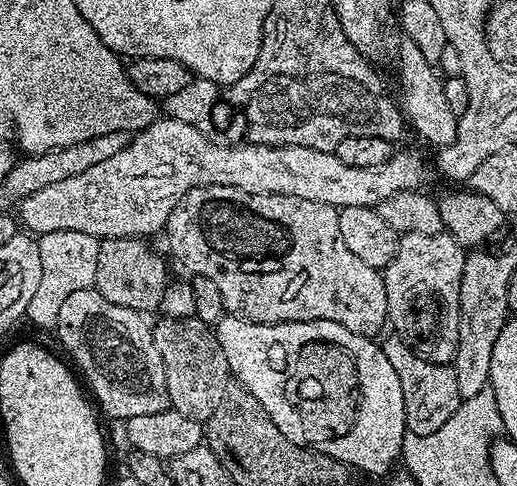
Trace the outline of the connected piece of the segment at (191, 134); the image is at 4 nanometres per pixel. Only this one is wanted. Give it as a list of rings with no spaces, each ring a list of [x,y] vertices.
[[[159,117],[154,123],[146,123],[142,131],[136,132],[132,136],[129,144],[119,150],[115,157],[107,157],[107,161],[99,161],[99,165],[91,165],[91,169],[83,169],[83,173],[75,173],[75,177],[67,177],[67,181],[55,181],[55,185],[47,185],[47,189],[39,189],[39,193],[31,193],[26,199],[20,200],[21,215],[19,223],[26,232],[34,236],[47,233],[54,233],[56,230],[78,230],[79,233],[87,233],[97,237],[97,239],[135,239],[138,237],[150,237],[156,233],[164,232],[165,222],[171,217],[173,207],[181,200],[186,193],[196,187],[206,187],[207,185],[227,185],[235,189],[243,189],[243,193],[267,193],[268,195],[290,195],[291,197],[303,197],[311,201],[326,203],[338,209],[350,207],[351,205],[363,205],[364,207],[376,208],[377,204],[383,202],[387,197],[391,197],[400,191],[411,191],[422,186],[421,182],[425,179],[425,163],[413,151],[398,150],[387,165],[376,167],[375,169],[351,169],[351,165],[343,165],[339,161],[337,154],[331,151],[320,151],[310,147],[268,147],[248,141],[242,142],[242,147],[228,147],[217,139],[208,139],[195,125],[187,125],[187,121],[175,121],[168,117]]]

